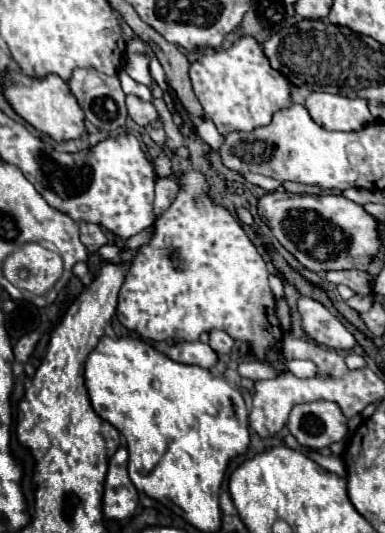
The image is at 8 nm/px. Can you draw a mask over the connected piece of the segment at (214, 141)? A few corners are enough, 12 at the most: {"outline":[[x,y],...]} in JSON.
{"outline":[[203,118],[197,124],[197,134],[219,150],[223,136],[211,120]]}

